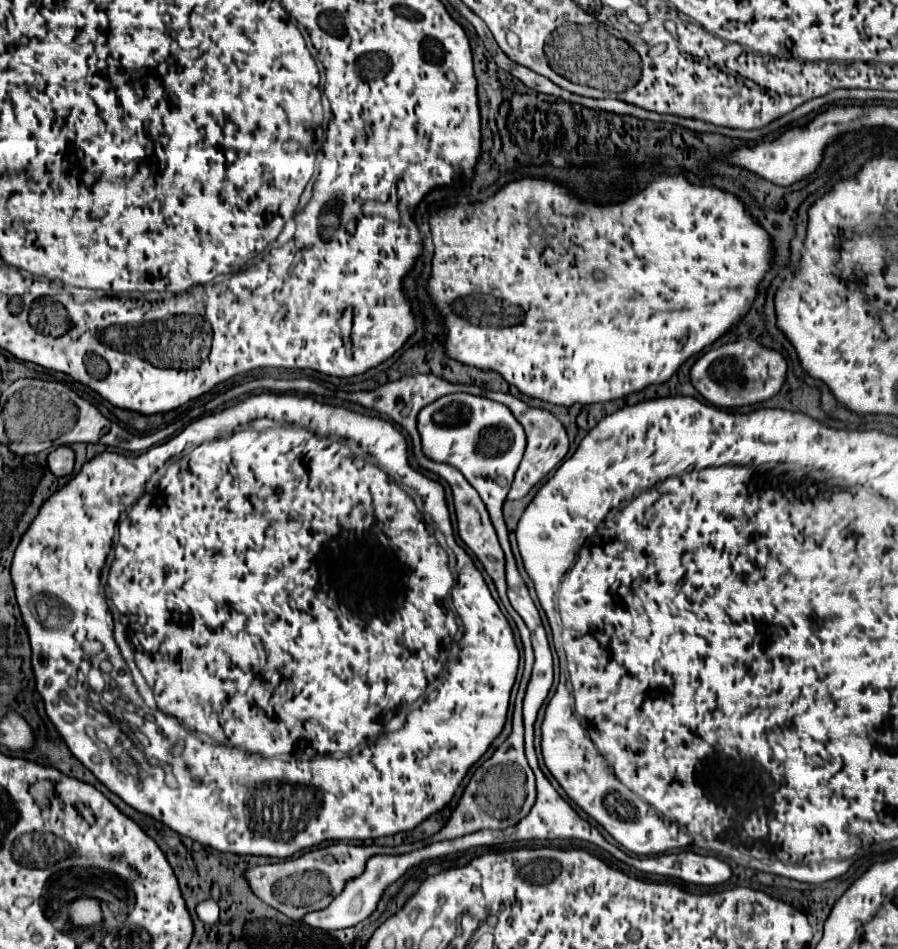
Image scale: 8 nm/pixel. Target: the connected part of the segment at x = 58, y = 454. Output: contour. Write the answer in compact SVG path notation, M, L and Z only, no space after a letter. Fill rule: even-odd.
M61 446L61 448L55 448L49 458L49 470L55 474L55 476L65 476L65 474L71 474L73 472L73 466L75 466L75 452L69 448L69 446Z

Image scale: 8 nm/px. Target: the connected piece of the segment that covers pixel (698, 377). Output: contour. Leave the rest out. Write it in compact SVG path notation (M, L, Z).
M737 340L711 348L691 368L691 382L715 406L735 408L747 404L759 404L773 398L785 384L787 362L771 348L763 348L755 340Z

